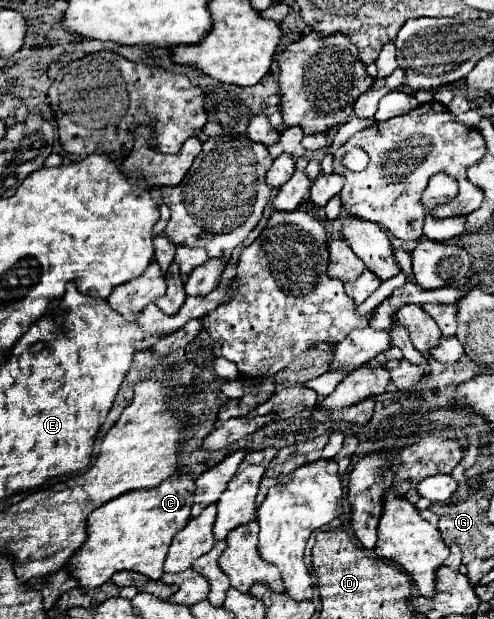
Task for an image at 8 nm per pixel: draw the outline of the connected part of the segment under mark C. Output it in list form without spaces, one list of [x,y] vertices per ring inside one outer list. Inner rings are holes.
[[[173,475],[151,489],[137,489],[101,505],[87,519],[87,541],[71,557],[77,565],[77,579],[83,589],[103,585],[117,571],[137,571],[151,579],[163,575],[165,555],[171,539],[191,519],[195,479],[191,475]]]

